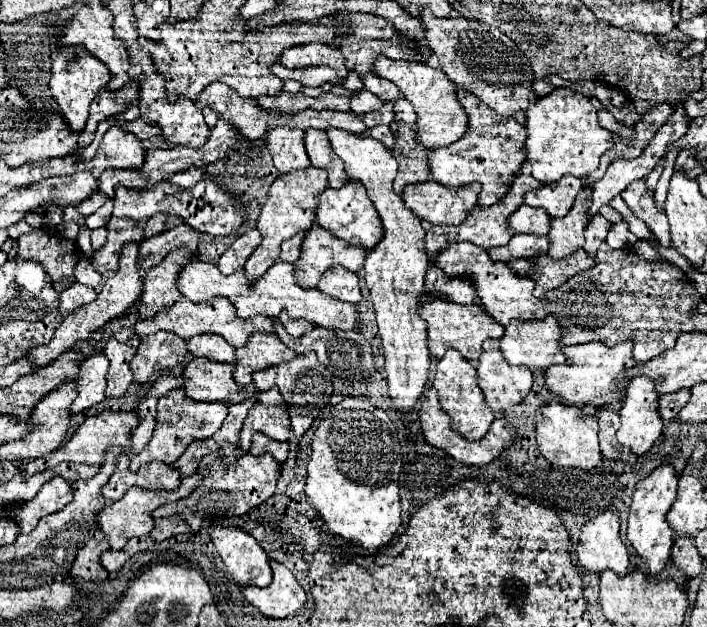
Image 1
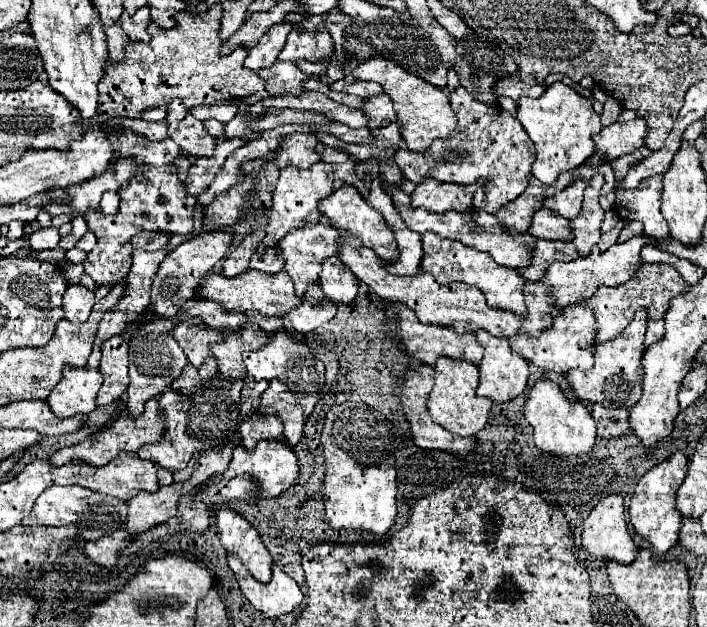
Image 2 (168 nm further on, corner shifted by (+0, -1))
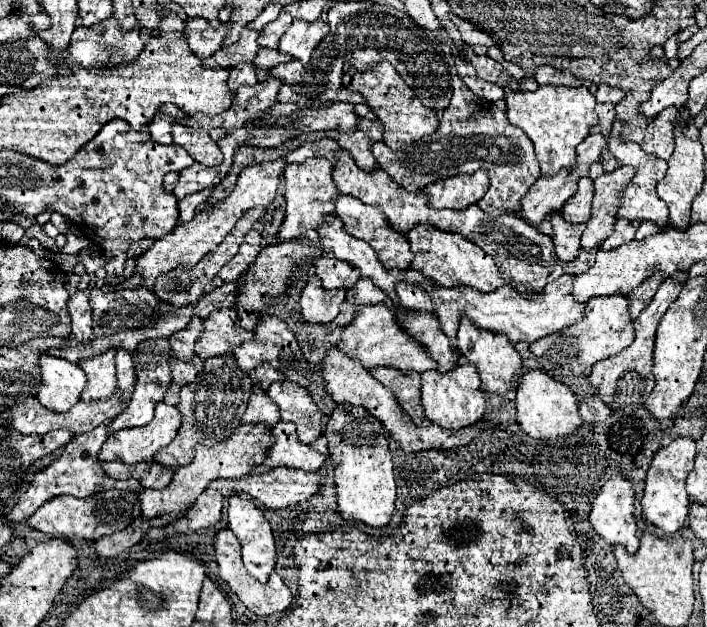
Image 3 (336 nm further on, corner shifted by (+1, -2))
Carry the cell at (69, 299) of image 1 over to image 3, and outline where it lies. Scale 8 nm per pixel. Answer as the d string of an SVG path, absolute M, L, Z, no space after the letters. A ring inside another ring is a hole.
M77 292L69 298L69 316L71 316L71 328L73 336L81 344L91 344L93 338L93 320L91 320L91 306L85 292Z

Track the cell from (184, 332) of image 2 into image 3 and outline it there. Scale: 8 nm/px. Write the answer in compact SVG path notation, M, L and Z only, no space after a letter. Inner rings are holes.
M193 316L191 322L189 322L183 330L175 332L175 334L169 338L171 354L173 354L175 358L179 358L179 360L189 362L189 360L195 356L193 344L195 344L195 340L199 338L201 332L203 332L203 320L197 318L197 316Z

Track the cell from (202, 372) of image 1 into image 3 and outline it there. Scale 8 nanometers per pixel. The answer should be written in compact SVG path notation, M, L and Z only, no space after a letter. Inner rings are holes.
M195 356L191 362L183 362L183 360L171 360L171 390L173 394L177 394L185 384L189 384L197 372L203 368L203 362L199 356Z

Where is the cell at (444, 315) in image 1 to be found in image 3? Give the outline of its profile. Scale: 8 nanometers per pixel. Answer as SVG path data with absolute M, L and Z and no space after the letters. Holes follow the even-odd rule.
M383 304L359 306L359 310L355 310L353 314L353 322L343 328L337 348L349 358L357 360L367 370L373 366L387 366L387 368L399 368L401 372L407 372L407 370L425 372L435 366L435 362L429 358L423 346L419 346L409 334L405 334L399 328L393 312Z

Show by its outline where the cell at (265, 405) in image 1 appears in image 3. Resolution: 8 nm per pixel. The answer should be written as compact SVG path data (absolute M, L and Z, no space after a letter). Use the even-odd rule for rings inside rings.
M279 380L269 386L267 394L277 402L281 420L297 424L297 436L303 444L313 444L321 436L323 412L317 408L307 388L289 380Z

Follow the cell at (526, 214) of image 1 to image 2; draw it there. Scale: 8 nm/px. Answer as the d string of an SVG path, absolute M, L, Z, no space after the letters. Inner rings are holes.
M542 207L538 209L534 215L532 215L532 225L530 225L530 233L534 237L540 237L540 239L550 239L550 241L570 241L572 235L570 235L570 221L560 217L558 213Z

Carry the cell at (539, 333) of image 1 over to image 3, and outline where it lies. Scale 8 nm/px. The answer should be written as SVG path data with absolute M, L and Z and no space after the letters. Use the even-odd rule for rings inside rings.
M613 294L605 298L591 298L585 308L585 316L569 328L559 330L557 334L549 334L533 342L529 348L539 358L545 360L545 372L553 378L565 376L583 376L591 372L591 366L603 358L619 354L625 350L635 338L633 320L629 316L627 294Z

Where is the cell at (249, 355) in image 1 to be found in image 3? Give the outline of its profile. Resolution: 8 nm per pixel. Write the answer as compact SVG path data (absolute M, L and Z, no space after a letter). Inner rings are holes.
M219 308L203 320L203 336L199 336L199 342L195 342L195 354L201 360L207 360L233 352L237 346L251 338L253 332L237 326L237 316L233 308Z

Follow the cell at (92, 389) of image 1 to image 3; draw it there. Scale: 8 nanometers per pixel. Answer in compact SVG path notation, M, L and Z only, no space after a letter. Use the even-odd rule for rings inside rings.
M41 354L39 370L41 384L35 392L35 398L45 408L55 412L67 412L75 402L79 402L79 396L87 384L87 376L77 364L49 354Z

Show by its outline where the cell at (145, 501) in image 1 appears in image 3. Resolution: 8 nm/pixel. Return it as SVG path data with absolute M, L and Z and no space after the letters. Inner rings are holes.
M241 424L227 440L215 444L215 446L197 446L195 448L195 460L189 466L177 468L173 474L173 480L163 490L141 490L141 504L143 504L143 518L163 516L169 512L185 512L199 494L209 486L209 482L217 478L239 478L243 474L249 474L255 466L263 464L267 458L267 450L271 448L271 426L263 424Z

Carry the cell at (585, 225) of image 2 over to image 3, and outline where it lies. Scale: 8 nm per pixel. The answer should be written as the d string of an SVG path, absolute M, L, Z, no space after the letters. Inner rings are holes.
M621 166L619 170L601 174L595 180L593 212L591 212L591 220L587 222L587 230L581 236L583 250L591 250L601 240L611 236L619 210L619 194L623 194L623 186L627 186L627 182L633 176L635 170L631 166Z

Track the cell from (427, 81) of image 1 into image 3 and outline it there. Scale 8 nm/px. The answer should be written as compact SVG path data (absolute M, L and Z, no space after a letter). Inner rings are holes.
M381 62L377 68L369 72L357 72L353 66L347 66L343 72L343 88L359 92L365 98L365 104L383 124L383 142L391 150L399 150L415 140L429 136L439 126L439 114L431 108L425 108L421 100L413 94L413 90L403 82L403 78L395 72L395 68L387 62Z

